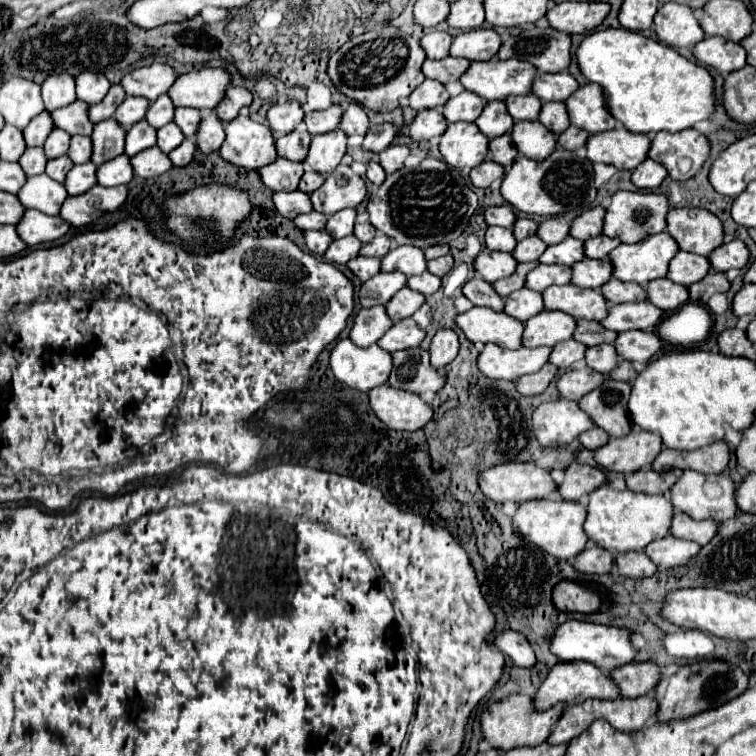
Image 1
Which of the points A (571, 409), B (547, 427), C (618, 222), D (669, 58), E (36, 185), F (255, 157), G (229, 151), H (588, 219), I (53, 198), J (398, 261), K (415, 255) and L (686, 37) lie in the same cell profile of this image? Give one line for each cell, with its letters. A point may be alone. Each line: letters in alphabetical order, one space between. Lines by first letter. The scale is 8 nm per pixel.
A B
C
D
E I
F G
H
J K
L

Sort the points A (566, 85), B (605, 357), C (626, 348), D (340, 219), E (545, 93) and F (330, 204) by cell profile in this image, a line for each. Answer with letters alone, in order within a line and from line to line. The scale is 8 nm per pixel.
A E
B
C
D
F

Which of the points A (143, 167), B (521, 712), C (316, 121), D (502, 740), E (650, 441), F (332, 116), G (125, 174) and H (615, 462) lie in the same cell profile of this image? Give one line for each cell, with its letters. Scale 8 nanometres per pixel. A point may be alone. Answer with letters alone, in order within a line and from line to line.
A
B D
C F
E H
G

